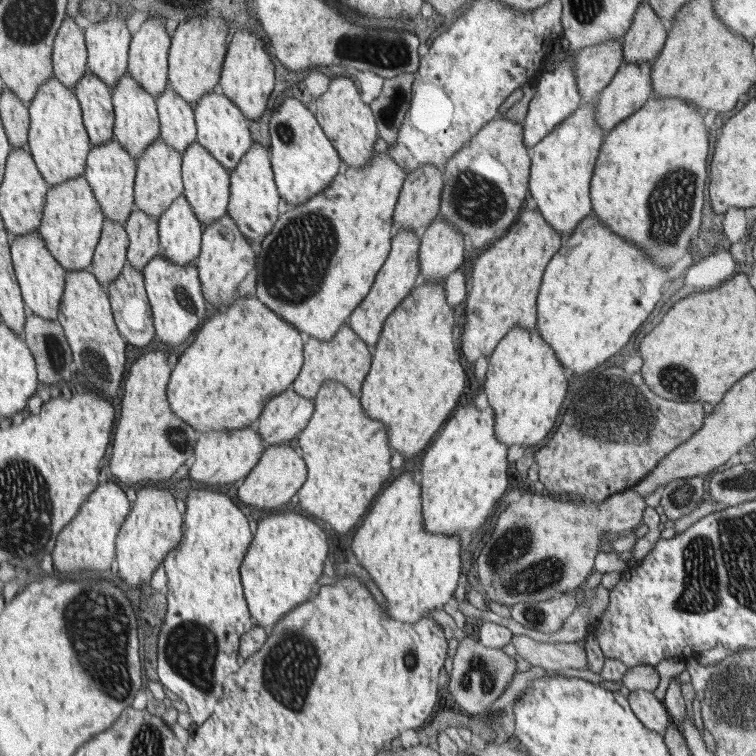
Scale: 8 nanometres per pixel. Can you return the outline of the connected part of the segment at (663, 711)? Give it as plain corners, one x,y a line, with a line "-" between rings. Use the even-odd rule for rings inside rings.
646,690
631,691
626,700
632,712
652,731
664,734
668,725
672,724
667,709
653,693

